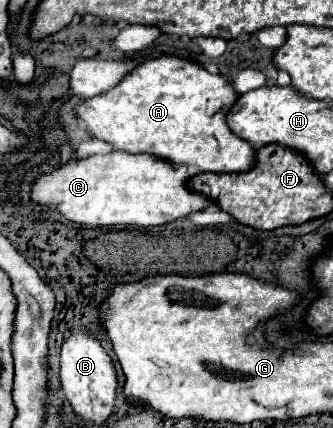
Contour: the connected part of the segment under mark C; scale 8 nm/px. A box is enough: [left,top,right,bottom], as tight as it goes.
[31,151,211,227]

